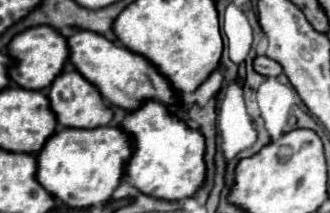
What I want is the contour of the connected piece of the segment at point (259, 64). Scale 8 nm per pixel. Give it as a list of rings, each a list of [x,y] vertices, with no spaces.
[[[257,55],[257,57],[253,59],[253,69],[255,69],[259,75],[265,75],[265,77],[277,77],[277,75],[283,73],[281,65],[279,65],[277,61],[265,57],[265,55]]]

